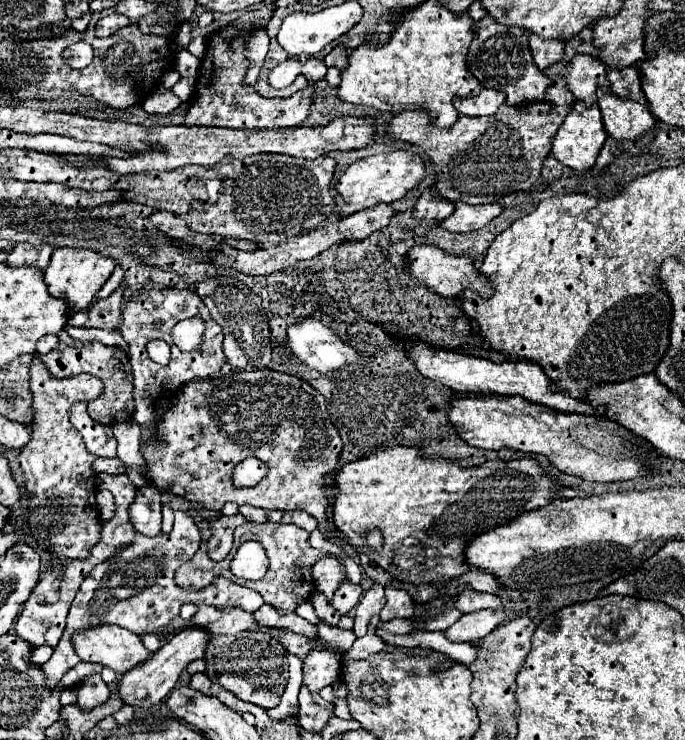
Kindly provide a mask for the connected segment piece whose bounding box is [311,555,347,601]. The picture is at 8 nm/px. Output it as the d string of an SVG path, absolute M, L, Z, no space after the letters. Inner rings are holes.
M331 555L317 559L317 563L313 565L311 571L313 571L315 587L319 591L323 591L329 601L333 597L333 591L336 591L339 587L339 583L347 578L345 567L339 563L339 559L335 559Z

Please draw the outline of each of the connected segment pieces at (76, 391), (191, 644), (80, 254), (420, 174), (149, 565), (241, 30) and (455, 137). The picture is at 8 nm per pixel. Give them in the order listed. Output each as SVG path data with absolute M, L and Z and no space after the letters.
M33 353L29 375L35 409L35 419L31 423L33 437L19 455L25 487L29 493L33 493L29 503L33 519L29 519L29 527L33 529L37 525L45 525L55 533L49 545L41 543L43 549L55 551L69 559L83 559L99 541L99 511L95 503L97 487L93 473L95 455L85 449L81 433L69 423L69 407L77 399L91 401L99 397L99 393L103 391L103 383L97 377L85 373L75 375L73 379L55 379L51 371L43 367L39 353Z
M185 627L179 633L175 633L151 659L147 659L143 665L127 671L123 675L123 679L117 683L117 691L119 697L123 699L125 705L131 707L141 707L141 709L149 709L153 705L157 705L159 701L163 701L169 691L175 687L181 671L195 659L205 655L205 647L211 641L213 635L207 635L207 631L201 631L199 627Z
M59 247L51 255L51 263L45 269L45 283L53 297L67 297L69 299L69 315L75 311L85 309L97 291L105 285L109 275L113 273L117 261L109 255L101 255L93 249L77 249L77 247Z
M393 149L387 153L377 153L359 159L347 167L347 171L341 175L341 179L335 185L337 193L345 199L345 207L341 209L341 215L351 215L381 203L393 203L405 197L407 191L415 189L425 179L425 175L427 175L425 161L417 153L405 149Z
M175 511L175 525L169 535L161 533L157 537L145 537L137 533L133 543L123 547L111 559L99 563L81 583L81 589L77 591L73 605L69 609L67 627L59 641L59 647L55 647L55 653L43 665L47 673L47 687L55 687L59 679L65 675L65 671L69 671L79 663L79 657L75 655L75 647L71 643L73 635L79 631L93 629L99 625L119 625L143 637L149 633L165 631L169 621L179 615L179 609L185 603L195 603L195 605L209 603L215 607L239 605L245 611L257 611L265 603L257 591L237 585L225 577L215 579L211 585L207 585L205 591L187 591L179 587L175 583L175 571L183 563L193 559L199 545L201 545L201 533L195 521L185 511Z
M229 23L207 37L207 51L201 59L193 99L185 109L185 125L205 127L237 127L237 129L269 129L269 127L297 127L311 115L315 85L299 89L287 99L267 99L255 91L255 85L243 83L251 61L245 57L253 25Z
M549 101L525 103L519 107L501 105L493 117L465 117L461 115L455 125L439 129L431 123L431 115L427 111L403 111L393 117L389 123L389 133L395 139L409 141L419 145L431 159L435 167L435 191L449 201L463 201L469 205L481 203L499 203L507 193L529 189L537 177L541 175L541 167L545 157L551 151L551 139L561 127L565 115L571 111L571 105L553 105Z

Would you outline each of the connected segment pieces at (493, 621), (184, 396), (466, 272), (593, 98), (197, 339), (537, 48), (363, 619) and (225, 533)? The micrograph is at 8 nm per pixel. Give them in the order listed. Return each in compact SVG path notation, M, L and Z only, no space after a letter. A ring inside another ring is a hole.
M523 599L515 601L507 601L503 603L499 609L491 611L491 609L483 609L483 611L473 611L473 613L465 613L457 623L453 623L447 631L445 637L449 641L463 641L463 643L471 643L475 639L485 637L491 629L503 625L505 621L509 621L513 615L519 615L523 609L527 609L527 603Z
M255 369L217 379L191 381L179 389L175 401L177 403L173 403L173 407L159 419L157 433L141 445L147 461L147 481L151 485L171 491L173 495L187 497L187 501L199 501L213 511L221 511L227 501L237 505L249 503L265 509L305 511L317 519L317 531L331 539L325 515L333 489L329 475L333 479L335 469L339 467L343 441L327 413L325 399L317 389L313 389L307 381L281 371ZM247 457L263 459L269 463L269 471L259 485L237 489L233 485L233 469Z
M419 245L419 247L413 247L407 253L407 257L409 257L409 263L411 263L411 273L421 283L435 289L435 293L439 293L441 297L455 297L469 287L479 291L485 297L493 295L493 289L495 289L493 283L487 279L487 275L479 275L479 271L473 265L473 259L467 257L467 255L453 255L453 253L447 253L447 251L443 251L435 245Z
M577 53L559 75L573 97L577 101L583 101L585 105L597 103L597 87L609 89L609 81L605 77L605 67L597 57Z
M199 317L183 319L171 331L173 343L181 351L193 351L195 347L199 347L199 343L203 343L203 331L205 331L203 319L199 319Z
M529 35L529 45L533 61L541 71L555 61L563 59L563 41L561 39L539 39L539 35Z
M373 583L359 599L357 607L355 607L355 627L353 631L357 633L357 637L365 635L369 629L369 621L373 615L379 615L383 603L385 603L385 587L381 583Z
M241 513L235 515L223 515L215 519L215 527L211 527L211 539L209 539L209 557L215 561L221 561L227 557L227 551L231 551L233 545L233 531L237 525L241 525L245 517Z

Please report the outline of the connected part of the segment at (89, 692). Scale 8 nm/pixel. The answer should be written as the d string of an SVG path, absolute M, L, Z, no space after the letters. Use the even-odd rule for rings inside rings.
M89 675L87 679L83 679L83 683L77 685L79 687L79 697L77 697L77 705L83 711L91 711L93 707L99 707L103 703L107 703L111 689L109 685L101 679L101 675Z

